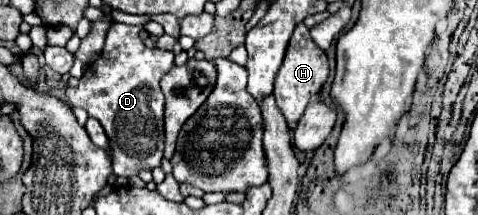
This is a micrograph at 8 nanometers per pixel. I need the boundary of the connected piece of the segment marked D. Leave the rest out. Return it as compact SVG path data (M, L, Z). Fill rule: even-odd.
M113 22L105 34L105 46L101 56L85 68L79 86L67 88L69 106L81 106L89 116L97 118L105 128L111 144L113 174L135 176L141 170L153 170L161 166L165 132L163 132L163 106L165 98L159 88L159 80L173 68L173 52L161 48L149 48L139 38L142 25Z

